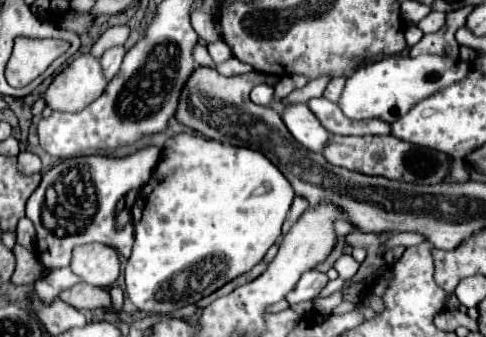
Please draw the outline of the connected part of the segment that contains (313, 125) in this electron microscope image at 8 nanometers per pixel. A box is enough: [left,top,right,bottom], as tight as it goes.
[282,103,330,153]

